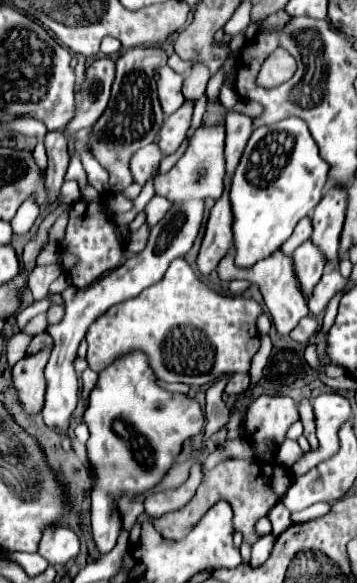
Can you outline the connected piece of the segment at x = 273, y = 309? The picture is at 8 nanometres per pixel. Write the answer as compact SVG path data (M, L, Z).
M232 250L228 252L228 256L224 256L216 268L220 280L246 280L250 284L256 284L262 298L264 298L264 304L272 316L272 322L276 326L276 330L280 334L290 334L290 330L298 324L300 318L308 316L310 310L308 310L308 298L304 298L304 292L300 290L300 282L296 282L296 272L292 268L292 258L290 256L284 256L280 250L276 250L276 254L256 262L256 266L250 266L250 268L240 268L234 264L234 258L232 258Z

